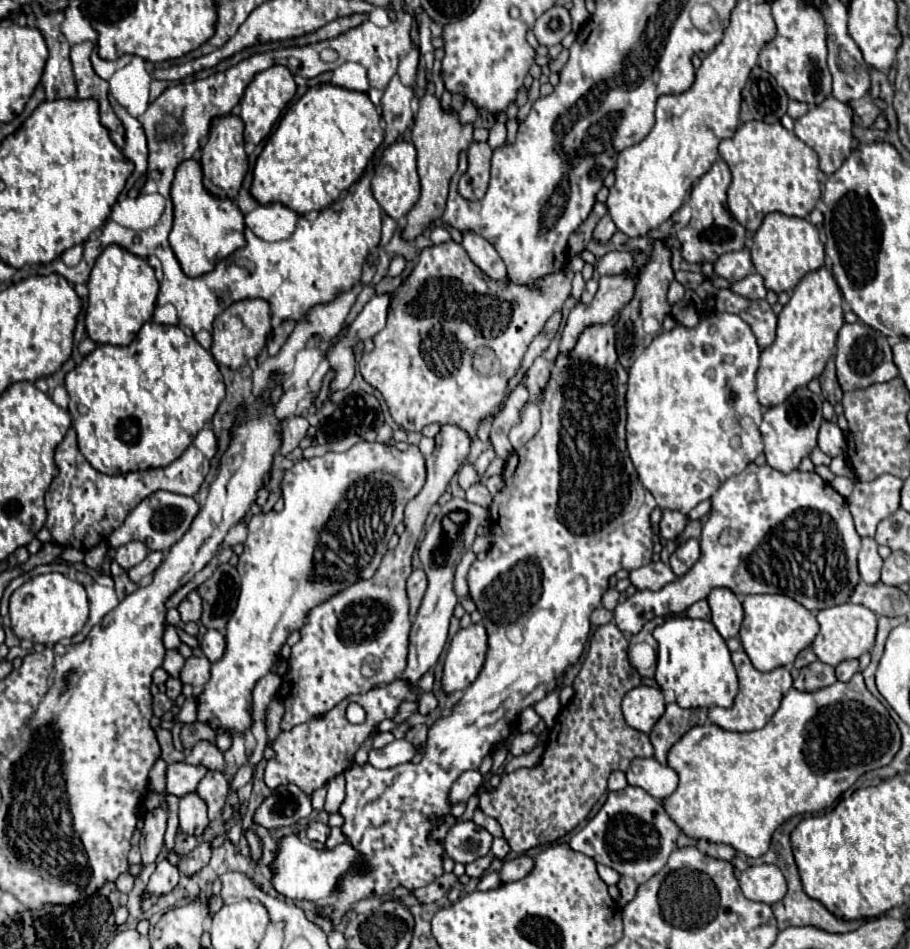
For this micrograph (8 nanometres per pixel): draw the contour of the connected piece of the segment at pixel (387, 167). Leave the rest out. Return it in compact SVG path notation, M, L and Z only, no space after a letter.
M399 140L399 142L391 144L389 148L385 148L383 158L381 158L379 166L375 168L375 176L371 180L371 192L373 192L375 200L379 202L379 206L385 210L385 214L391 216L393 220L403 218L419 198L419 176L417 176L415 160L417 160L415 146L405 140Z

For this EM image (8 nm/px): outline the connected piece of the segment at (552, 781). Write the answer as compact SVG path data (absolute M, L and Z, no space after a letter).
M615 622L599 626L595 630L583 668L573 682L575 696L569 702L569 706L561 708L555 726L549 730L543 760L535 768L519 768L509 774L503 774L495 792L481 794L479 808L501 824L503 838L507 840L513 852L523 854L535 846L543 846L563 838L567 832L571 832L575 826L579 826L587 818L587 814L597 804L597 800L607 792L607 778L611 772L617 772L617 770L627 772L633 758L653 758L655 750L649 736L643 732L631 730L621 710L621 702L625 694L641 684L639 672L629 664L627 646L629 646L629 640L615 626Z

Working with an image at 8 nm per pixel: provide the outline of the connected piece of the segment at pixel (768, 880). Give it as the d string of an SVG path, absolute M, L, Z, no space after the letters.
M773 864L749 866L745 872L741 872L739 884L745 898L755 902L765 902L765 904L779 902L787 892L785 878L781 870Z

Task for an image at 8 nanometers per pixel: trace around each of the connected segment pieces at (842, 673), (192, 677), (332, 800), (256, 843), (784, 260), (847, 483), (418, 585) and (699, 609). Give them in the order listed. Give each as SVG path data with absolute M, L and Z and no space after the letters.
M843 660L841 664L837 664L835 672L837 672L837 680L847 682L855 672L859 672L859 660Z
M191 656L185 660L181 682L191 684L195 690L201 690L203 684L207 684L209 680L209 670L211 670L211 662L205 656Z
M339 774L339 778L333 778L329 782L329 788L327 788L327 800L325 800L325 810L329 814L337 812L339 806L343 804L343 798L345 798L345 776Z
M245 830L245 840L247 840L247 846L249 846L249 852L251 852L251 858L255 862L261 860L261 854L263 854L263 844L261 844L261 838L253 832L253 830Z
M771 212L765 216L761 228L755 234L751 256L755 270L765 278L767 290L773 290L777 294L791 292L807 272L817 270L825 264L823 242L817 228L805 218L785 216L781 212Z
M835 478L835 480L831 482L831 486L833 486L839 494L843 494L843 498L849 498L849 494L853 492L855 480L851 480L851 478Z
M413 570L413 574L407 578L407 596L409 596L409 614L415 616L417 608L421 604L421 598L427 588L427 578L423 570Z
M699 600L699 602L695 602L695 604L687 610L687 616L689 616L689 618L709 620L709 618L711 618L711 612L709 612L709 606L707 606L707 600Z

